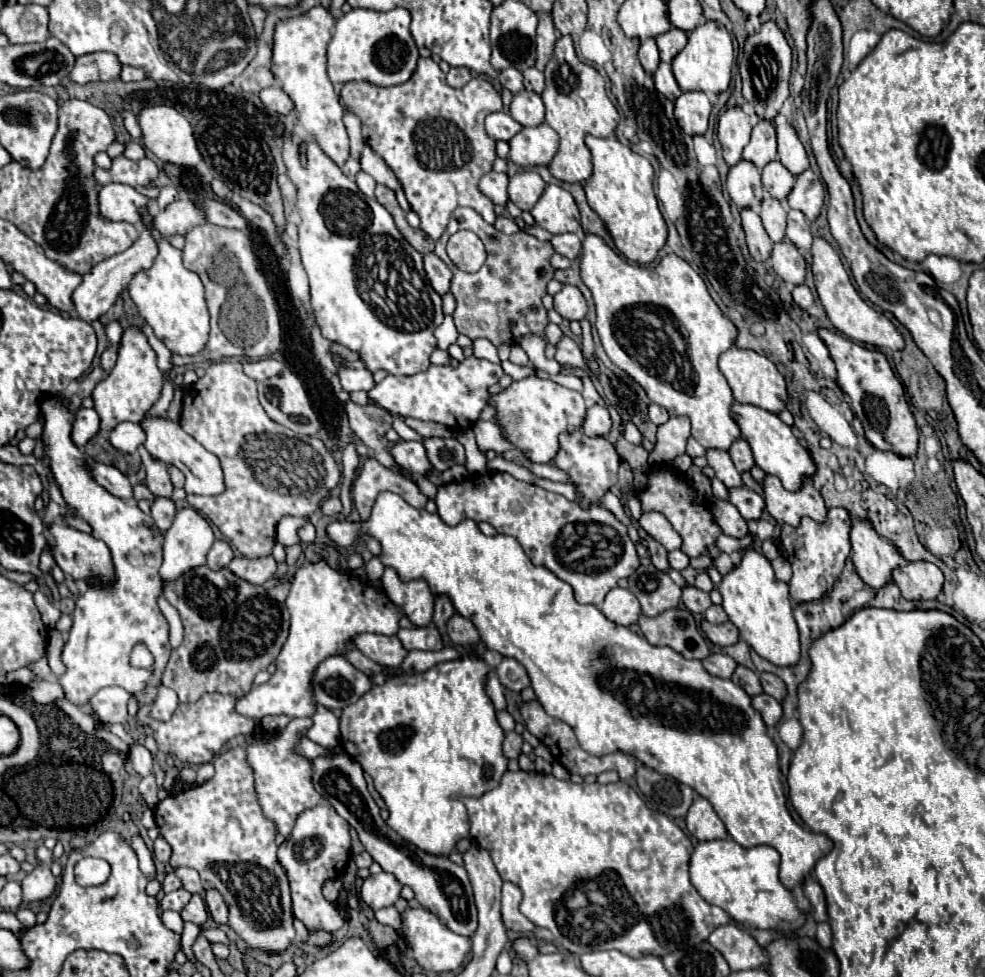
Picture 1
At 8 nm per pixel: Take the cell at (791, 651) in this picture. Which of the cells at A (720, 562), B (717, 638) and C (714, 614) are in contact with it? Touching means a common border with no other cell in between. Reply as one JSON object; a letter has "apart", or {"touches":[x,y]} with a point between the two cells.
{"A":{"touches":[731,568]},"B":{"touches":[736,628]},"C":{"touches":[725,612]}}

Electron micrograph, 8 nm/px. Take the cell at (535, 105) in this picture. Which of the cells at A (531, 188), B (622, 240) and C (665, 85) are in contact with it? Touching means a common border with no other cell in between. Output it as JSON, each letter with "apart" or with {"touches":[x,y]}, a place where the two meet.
{"A":"apart","B":"apart","C":"apart"}

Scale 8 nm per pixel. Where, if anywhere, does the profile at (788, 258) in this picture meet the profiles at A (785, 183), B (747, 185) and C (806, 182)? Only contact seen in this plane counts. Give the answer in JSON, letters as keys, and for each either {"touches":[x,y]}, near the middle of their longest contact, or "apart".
{"A":"apart","B":"apart","C":"apart"}

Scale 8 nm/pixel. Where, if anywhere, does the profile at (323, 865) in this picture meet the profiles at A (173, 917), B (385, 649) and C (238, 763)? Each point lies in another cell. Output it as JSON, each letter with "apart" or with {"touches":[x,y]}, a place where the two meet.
{"A":"apart","B":"apart","C":{"touches":[287,880]}}

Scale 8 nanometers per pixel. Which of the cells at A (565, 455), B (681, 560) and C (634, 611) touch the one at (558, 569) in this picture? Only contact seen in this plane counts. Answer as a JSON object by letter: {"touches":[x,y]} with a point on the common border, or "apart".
{"A":{"touches":[586,507]},"B":"apart","C":{"touches":[606,595]}}

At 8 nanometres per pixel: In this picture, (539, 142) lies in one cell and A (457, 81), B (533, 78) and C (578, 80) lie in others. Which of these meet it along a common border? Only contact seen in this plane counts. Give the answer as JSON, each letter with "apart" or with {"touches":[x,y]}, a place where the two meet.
{"A":"apart","B":"apart","C":{"touches":[559,141]}}

